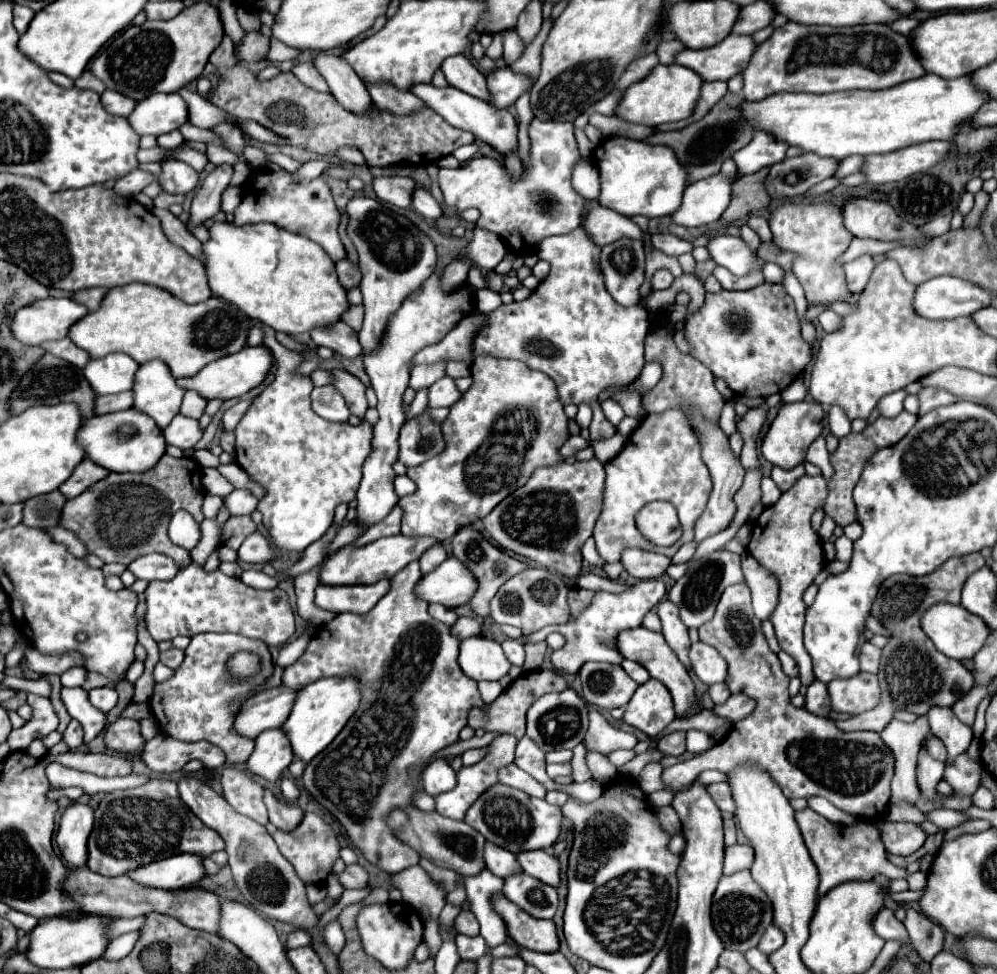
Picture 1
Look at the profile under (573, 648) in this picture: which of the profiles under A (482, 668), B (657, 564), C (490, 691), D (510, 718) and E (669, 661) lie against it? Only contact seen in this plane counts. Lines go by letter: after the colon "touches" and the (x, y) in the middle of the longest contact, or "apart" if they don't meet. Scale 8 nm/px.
A: apart
B: touches (646, 579)
C: apart
D: touches (560, 672)
E: touches (618, 636)

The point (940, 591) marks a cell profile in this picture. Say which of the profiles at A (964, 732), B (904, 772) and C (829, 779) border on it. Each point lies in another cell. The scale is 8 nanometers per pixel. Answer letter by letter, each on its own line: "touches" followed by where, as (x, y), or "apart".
A: touches (938, 706)
B: touches (886, 725)
C: touches (855, 730)

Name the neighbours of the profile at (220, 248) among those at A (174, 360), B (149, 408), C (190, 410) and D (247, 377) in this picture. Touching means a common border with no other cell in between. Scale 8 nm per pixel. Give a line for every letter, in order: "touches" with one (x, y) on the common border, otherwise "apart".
A: touches (232, 304)
B: apart
C: apart
D: apart

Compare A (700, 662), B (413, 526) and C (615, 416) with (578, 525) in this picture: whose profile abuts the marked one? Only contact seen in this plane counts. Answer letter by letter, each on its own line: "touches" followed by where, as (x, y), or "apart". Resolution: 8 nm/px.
A: apart
B: touches (522, 485)
C: apart

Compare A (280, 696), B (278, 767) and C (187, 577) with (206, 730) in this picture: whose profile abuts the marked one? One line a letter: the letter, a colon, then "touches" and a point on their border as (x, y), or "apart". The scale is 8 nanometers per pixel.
A: touches (236, 731)
B: touches (250, 753)
C: touches (232, 632)

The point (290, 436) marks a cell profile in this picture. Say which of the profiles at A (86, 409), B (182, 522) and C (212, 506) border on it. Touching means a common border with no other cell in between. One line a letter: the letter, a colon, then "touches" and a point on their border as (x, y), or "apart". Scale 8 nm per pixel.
A: apart
B: apart
C: apart

